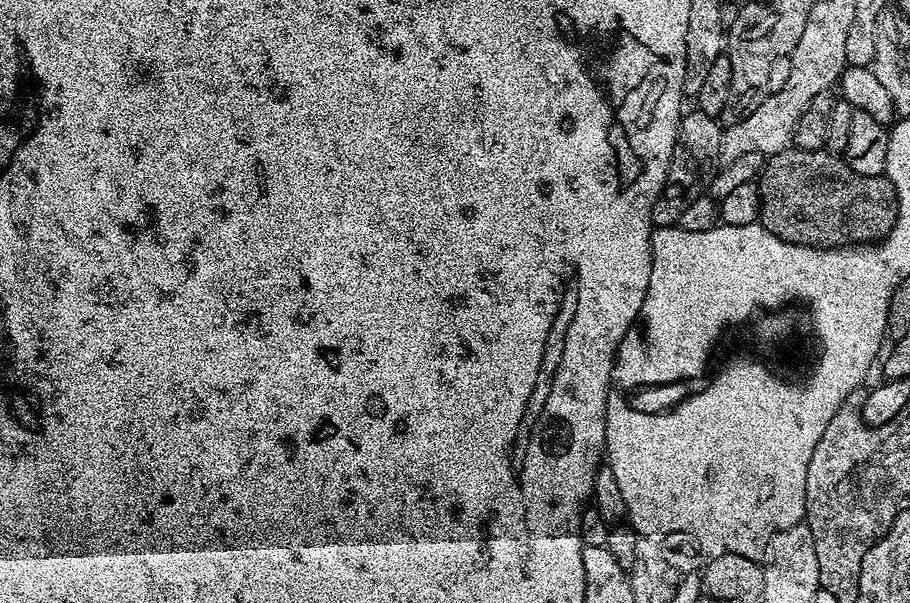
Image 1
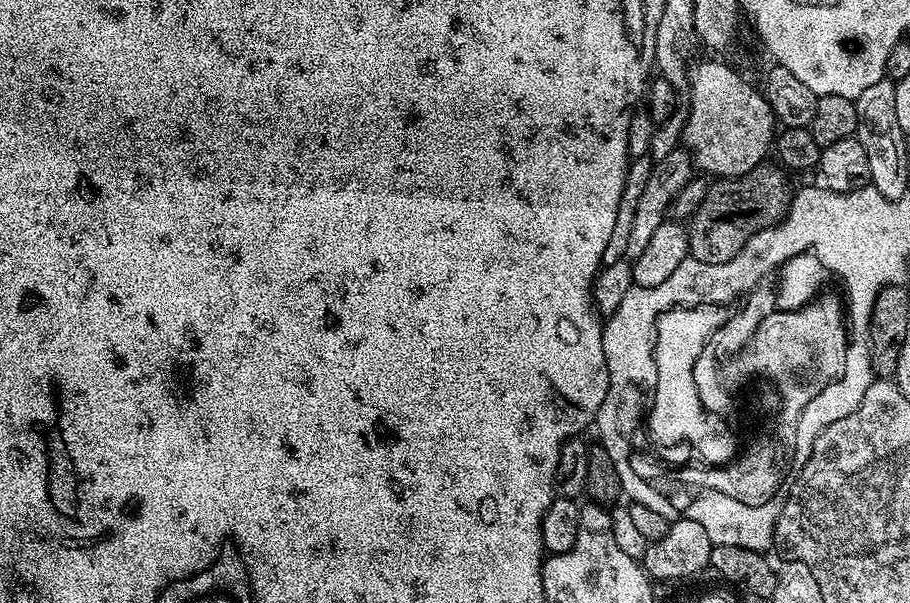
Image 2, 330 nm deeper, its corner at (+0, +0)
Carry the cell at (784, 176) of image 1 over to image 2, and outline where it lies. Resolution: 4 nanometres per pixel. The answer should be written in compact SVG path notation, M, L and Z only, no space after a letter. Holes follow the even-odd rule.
M771 163L759 164L741 176L717 179L709 187L706 198L702 198L702 206L698 206L698 210L694 210L694 214L686 221L691 259L707 264L730 262L730 258L743 250L751 236L773 228L784 219L788 207L792 205L794 192L788 181L789 173Z

